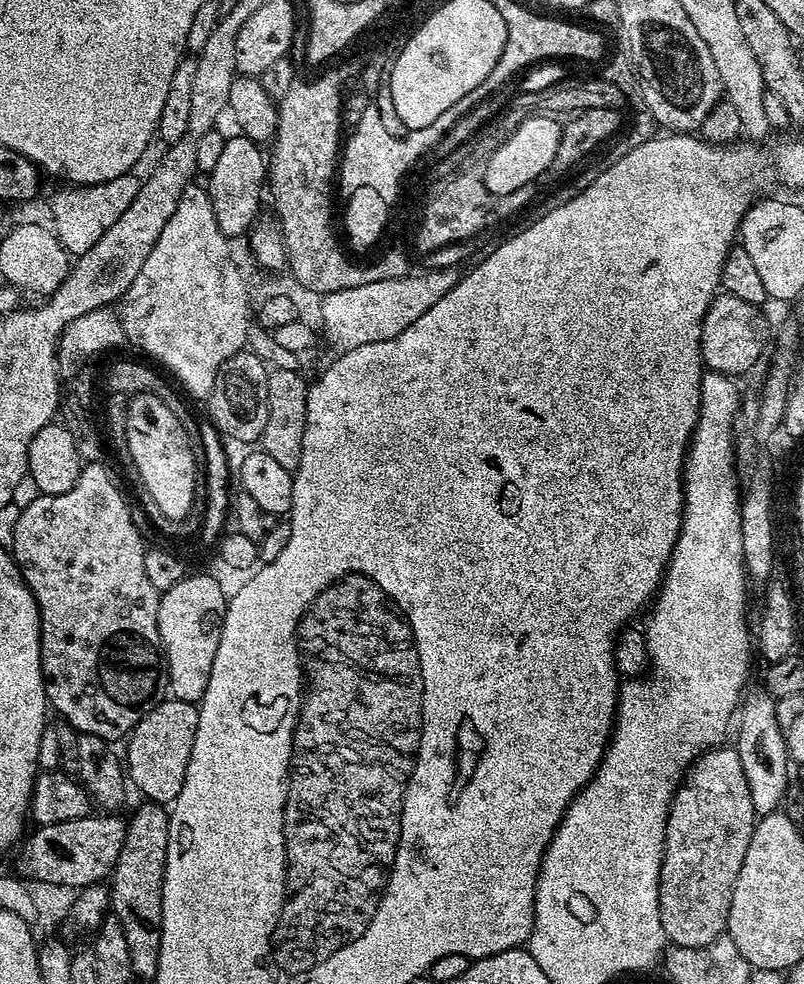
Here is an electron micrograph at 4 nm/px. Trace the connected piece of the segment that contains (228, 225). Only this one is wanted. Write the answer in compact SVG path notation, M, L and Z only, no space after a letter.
M243 134L229 135L222 146L222 155L214 166L214 170L207 173L206 187L208 197L214 210L214 218L222 230L222 234L229 238L235 238L249 231L257 223L256 211L260 208L260 195L266 192L266 156L262 153L261 145L255 144L248 136Z

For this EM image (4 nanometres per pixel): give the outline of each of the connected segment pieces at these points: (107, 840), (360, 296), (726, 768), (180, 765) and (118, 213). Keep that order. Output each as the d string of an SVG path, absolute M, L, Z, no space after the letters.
M89 814L83 816L82 818L74 818L70 822L58 822L57 824L42 824L39 825L35 830L36 833L32 837L29 835L27 839L23 841L22 849L24 848L24 853L21 854L20 860L24 863L24 872L27 875L29 881L37 880L38 882L52 882L61 883L63 886L70 886L77 890L81 888L89 888L92 884L99 884L101 882L107 881L111 877L114 866L118 862L118 854L122 854L122 842L126 842L126 830L128 829L127 819L120 814L98 814L100 816L95 816L95 814Z
M437 268L423 273L425 276L409 274L393 280L366 282L366 286L354 286L350 290L329 292L323 297L320 320L324 323L324 336L337 353L349 352L358 346L370 346L370 342L386 342L410 322L422 318L430 306L438 302L461 278L456 268Z
M713 746L693 760L691 768L681 779L680 787L676 789L668 811L658 906L665 937L677 948L706 946L714 942L714 938L725 935L734 886L738 882L746 850L750 850L750 842L756 829L758 815L751 802L750 787L747 786L741 759L735 747L724 747Z
M165 698L132 729L126 740L126 776L131 787L136 787L144 795L145 801L168 806L178 798L178 794L182 794L182 782L186 782L199 717L200 710L196 704Z
M135 175L119 176L101 184L86 184L83 186L64 186L61 192L52 196L52 222L55 236L62 247L73 257L86 254L110 226L126 212L126 206L134 202L134 194L138 194L140 180Z

